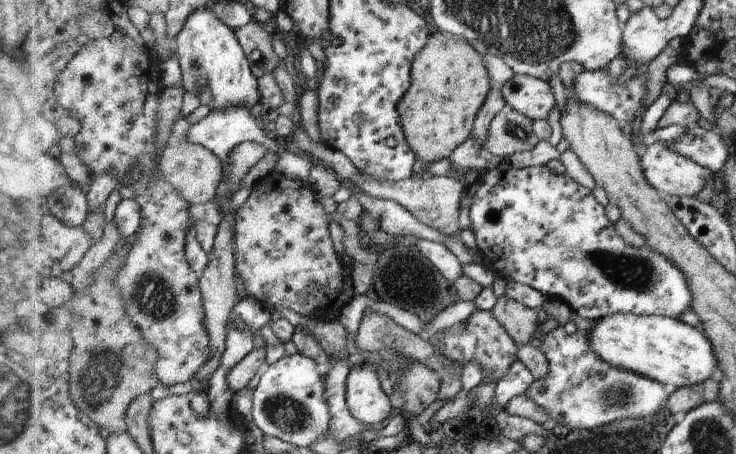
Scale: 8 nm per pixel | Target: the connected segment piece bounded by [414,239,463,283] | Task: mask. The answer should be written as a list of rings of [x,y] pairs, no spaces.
[[[419,239],[414,246],[448,281],[454,283],[463,275],[458,258],[441,243]]]

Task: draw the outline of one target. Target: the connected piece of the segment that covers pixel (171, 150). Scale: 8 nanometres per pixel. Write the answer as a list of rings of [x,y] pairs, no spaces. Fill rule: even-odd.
[[[180,124],[176,126],[176,134],[172,136],[171,142],[163,155],[161,166],[167,180],[192,206],[207,204],[219,196],[219,191],[225,178],[225,165],[206,146],[188,141],[186,128],[180,128]]]

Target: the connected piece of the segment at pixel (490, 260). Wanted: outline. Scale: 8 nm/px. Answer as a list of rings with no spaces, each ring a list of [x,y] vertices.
[[[532,166],[529,168],[515,168],[506,170],[500,182],[496,186],[488,186],[478,182],[479,190],[473,194],[471,199],[471,206],[469,209],[469,216],[471,221],[470,230],[474,232],[476,237],[476,244],[480,250],[483,258],[483,266],[494,271],[497,275],[504,277],[506,280],[521,283],[535,290],[538,290],[546,299],[561,298],[570,307],[572,311],[580,317],[588,320],[598,321],[605,319],[606,316],[614,315],[617,313],[633,313],[634,315],[663,315],[678,319],[686,310],[691,309],[693,303],[692,289],[689,288],[688,280],[685,273],[673,264],[666,256],[655,252],[648,246],[634,247],[627,244],[614,230],[614,224],[608,220],[604,206],[596,202],[596,198],[592,196],[592,190],[580,186],[576,180],[568,178],[565,174],[556,176],[550,168],[544,166]]]

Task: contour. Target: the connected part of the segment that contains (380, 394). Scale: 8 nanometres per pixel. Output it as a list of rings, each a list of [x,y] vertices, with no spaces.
[[[367,362],[352,363],[346,402],[358,421],[373,427],[385,424],[391,417],[391,400],[382,390],[374,366]]]

